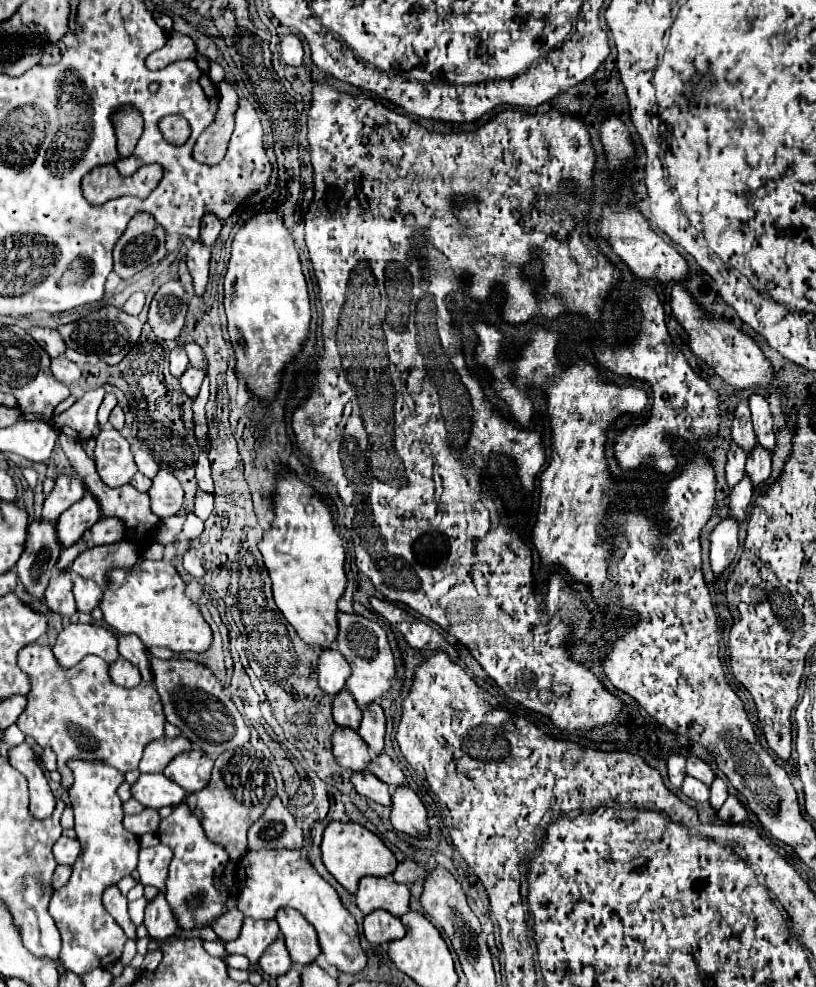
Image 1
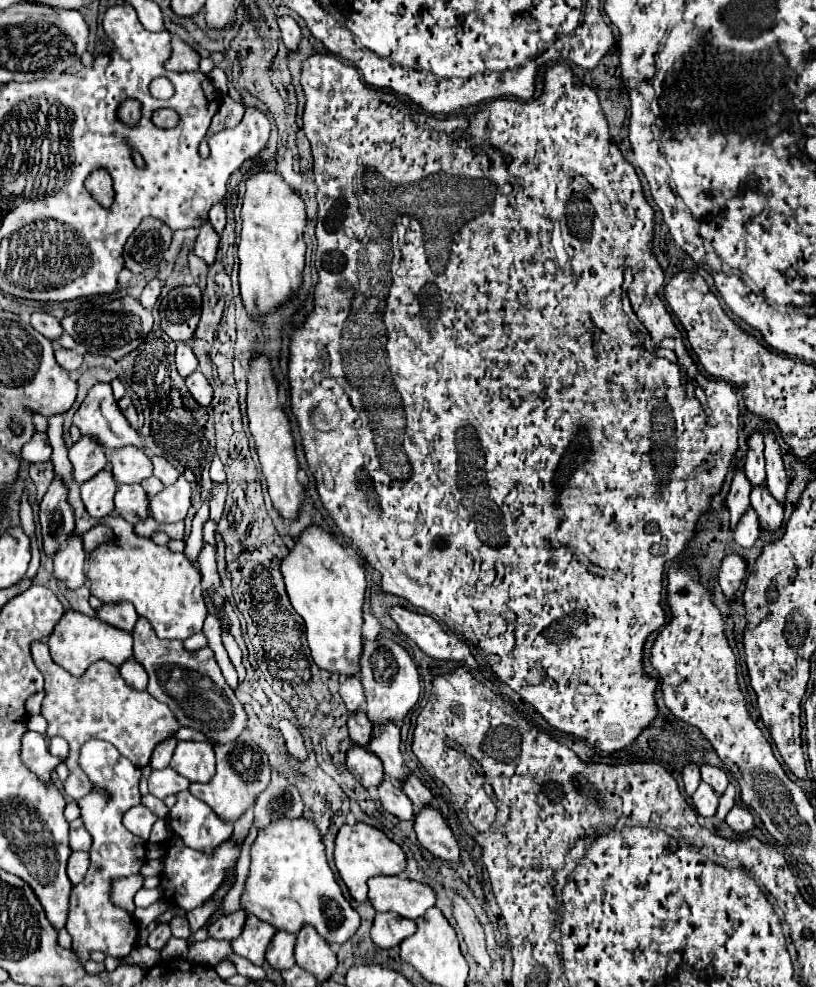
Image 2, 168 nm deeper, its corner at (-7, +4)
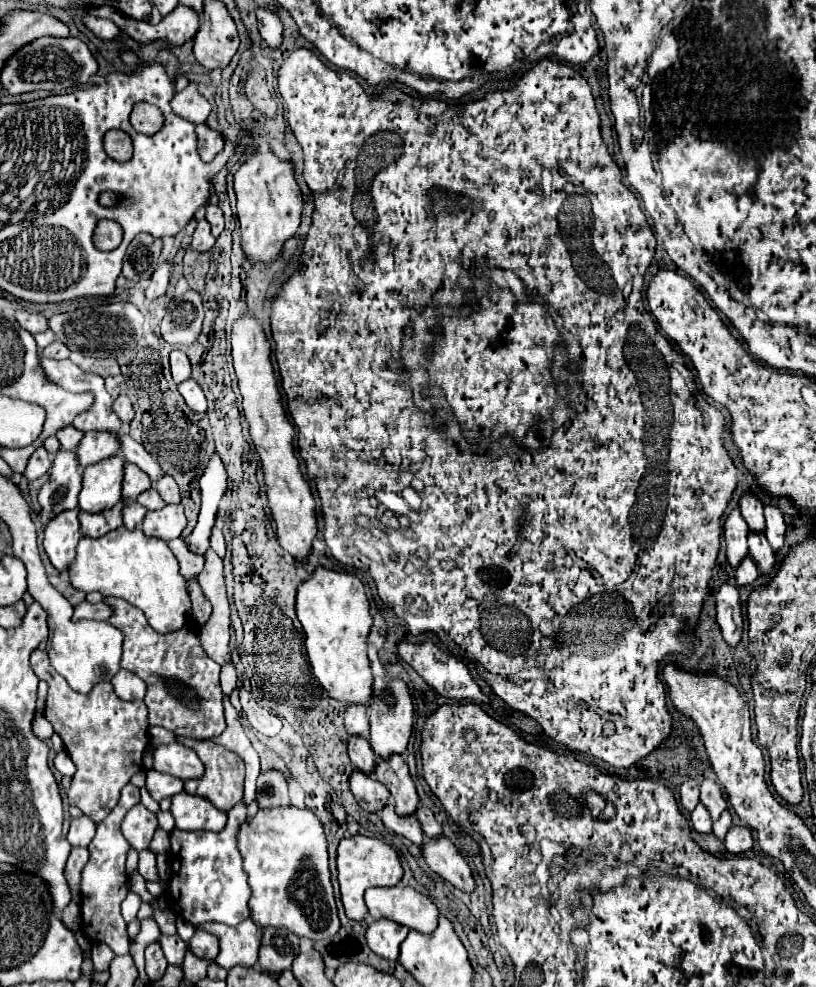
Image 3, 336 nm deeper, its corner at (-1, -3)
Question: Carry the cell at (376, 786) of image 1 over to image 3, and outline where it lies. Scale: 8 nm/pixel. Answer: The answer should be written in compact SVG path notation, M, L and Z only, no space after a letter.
M389 802L383 810L381 810L381 818L383 818L383 824L389 828L389 830L393 830L393 832L397 832L397 834L401 834L401 836L405 836L405 838L409 838L413 844L417 844L417 846L423 846L425 844L425 834L423 834L423 830L421 830L421 824L419 824L419 820L415 818L415 816L397 816L395 812L393 812L393 802Z

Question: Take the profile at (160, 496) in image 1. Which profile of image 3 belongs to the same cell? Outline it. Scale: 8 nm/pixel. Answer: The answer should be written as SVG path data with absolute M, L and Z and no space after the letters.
M167 504L161 510L147 512L143 520L143 532L147 536L157 536L161 540L173 540L179 538L183 528L187 526L187 518L183 514L183 506Z

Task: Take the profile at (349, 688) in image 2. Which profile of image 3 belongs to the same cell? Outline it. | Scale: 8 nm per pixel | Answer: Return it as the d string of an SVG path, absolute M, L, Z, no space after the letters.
M349 706L347 712L345 712L345 728L351 736L369 736L367 708Z

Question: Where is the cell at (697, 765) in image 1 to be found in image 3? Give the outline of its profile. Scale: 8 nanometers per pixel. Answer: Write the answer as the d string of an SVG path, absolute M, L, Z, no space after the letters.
M705 780L701 784L701 804L709 810L711 820L717 820L721 816L721 812L727 808L727 802L723 798L721 788L711 780Z

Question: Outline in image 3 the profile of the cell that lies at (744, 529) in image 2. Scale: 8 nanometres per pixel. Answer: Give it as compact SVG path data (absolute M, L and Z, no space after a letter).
M747 556L747 558L741 562L741 568L735 570L735 584L737 584L739 588L745 588L745 586L753 584L753 582L757 580L757 576L759 576L759 574L757 574L757 568L755 568L751 556Z

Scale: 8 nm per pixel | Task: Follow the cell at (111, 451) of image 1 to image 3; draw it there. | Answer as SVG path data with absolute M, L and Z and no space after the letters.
M125 464L125 478L123 478L123 496L135 500L141 492L151 488L151 480L149 476L145 476L145 472L141 472L135 464Z

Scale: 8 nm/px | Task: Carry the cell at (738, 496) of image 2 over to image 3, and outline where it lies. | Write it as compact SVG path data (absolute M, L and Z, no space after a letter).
M735 508L731 512L731 516L725 520L723 534L725 534L725 544L727 544L729 566L737 568L743 562L743 558L747 556L747 552L749 552L749 546L747 546L749 528L745 528L745 520L741 520L739 508Z

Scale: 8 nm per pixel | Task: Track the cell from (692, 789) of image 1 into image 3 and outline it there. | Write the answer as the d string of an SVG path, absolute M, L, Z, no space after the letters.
M699 804L691 812L691 826L701 834L709 834L711 832L711 816L709 816L709 812L707 812L707 808L703 804Z

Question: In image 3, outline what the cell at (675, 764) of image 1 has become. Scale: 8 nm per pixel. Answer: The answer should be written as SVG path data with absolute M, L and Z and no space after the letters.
M687 780L687 782L683 782L681 788L679 788L679 792L681 792L681 804L683 804L685 810L689 810L689 812L699 804L697 788L699 788L699 782L697 782L697 780Z

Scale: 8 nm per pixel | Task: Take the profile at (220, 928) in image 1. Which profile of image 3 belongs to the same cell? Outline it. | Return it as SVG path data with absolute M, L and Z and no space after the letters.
M197 930L197 932L193 934L193 938L189 940L189 948L191 948L191 952L193 952L197 958L203 958L203 960L213 962L215 956L217 956L219 944L217 944L217 938L215 938L213 934Z

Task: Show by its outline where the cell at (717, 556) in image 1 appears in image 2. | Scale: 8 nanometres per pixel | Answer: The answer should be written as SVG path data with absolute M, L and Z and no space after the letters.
M735 553L723 557L721 567L719 567L719 585L721 585L727 599L731 599L735 595L735 591L739 589L743 577L745 577L743 557L735 555Z

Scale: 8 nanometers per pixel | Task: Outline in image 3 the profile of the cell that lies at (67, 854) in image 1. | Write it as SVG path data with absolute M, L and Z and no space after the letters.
M79 816L79 818L73 818L71 820L71 828L69 828L69 834L67 834L67 840L71 846L87 846L93 836L95 836L95 822L89 818L89 816Z

